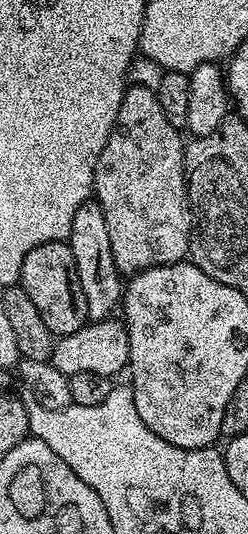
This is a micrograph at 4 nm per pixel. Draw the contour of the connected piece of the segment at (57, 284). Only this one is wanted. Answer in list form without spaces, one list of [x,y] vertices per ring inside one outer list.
[[[67,242],[47,243],[38,245],[38,249],[30,249],[22,265],[19,286],[24,288],[30,301],[34,301],[38,313],[42,313],[42,321],[46,321],[53,336],[69,335],[89,322],[86,293],[82,293],[74,253],[68,248]]]

